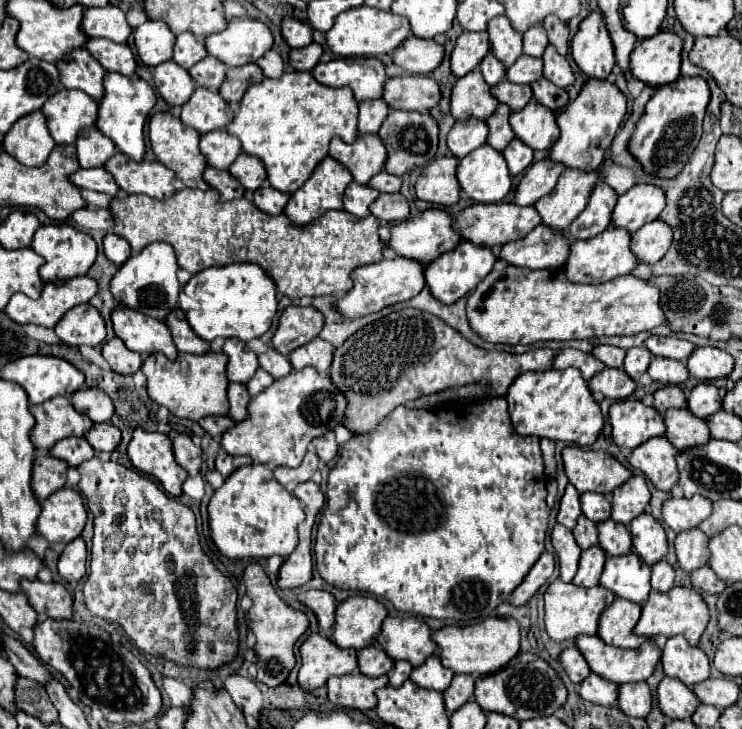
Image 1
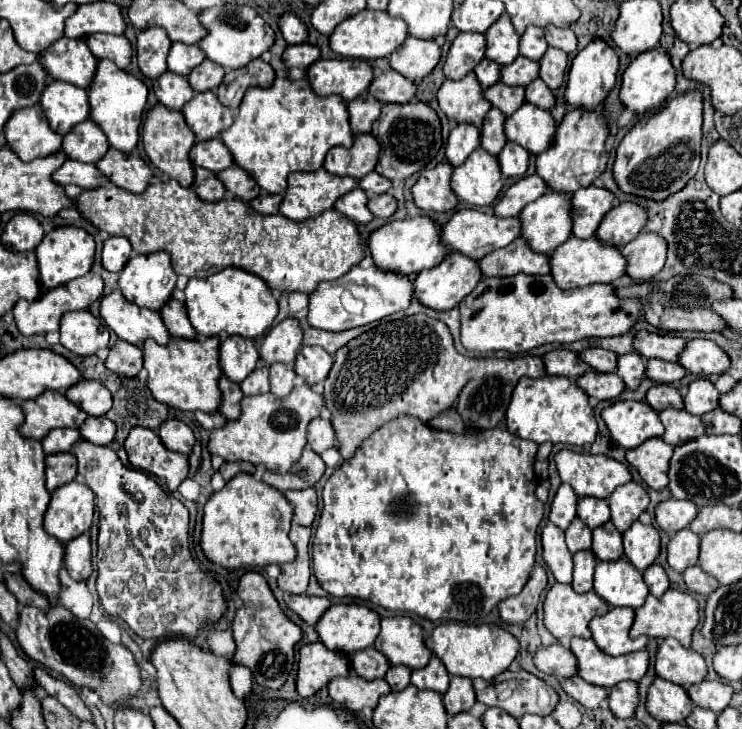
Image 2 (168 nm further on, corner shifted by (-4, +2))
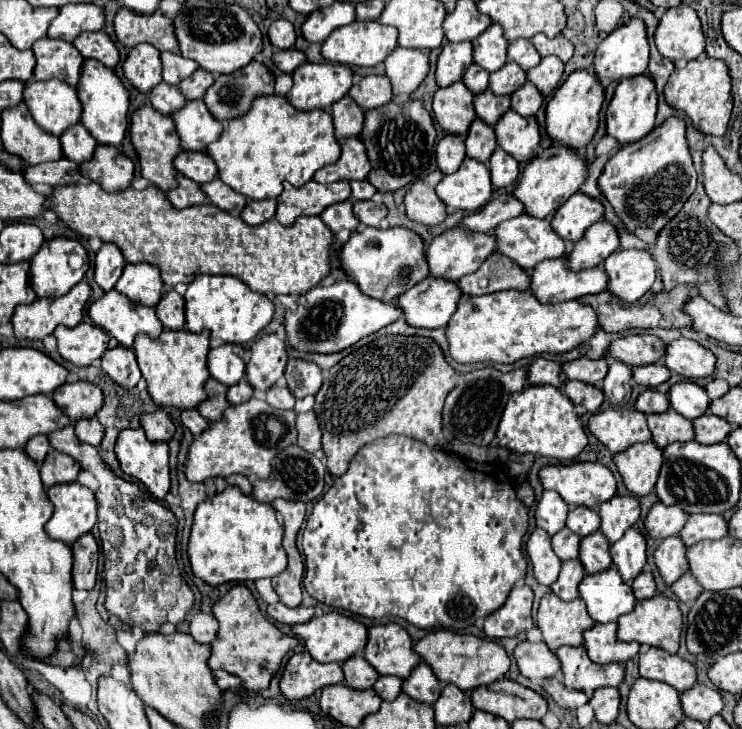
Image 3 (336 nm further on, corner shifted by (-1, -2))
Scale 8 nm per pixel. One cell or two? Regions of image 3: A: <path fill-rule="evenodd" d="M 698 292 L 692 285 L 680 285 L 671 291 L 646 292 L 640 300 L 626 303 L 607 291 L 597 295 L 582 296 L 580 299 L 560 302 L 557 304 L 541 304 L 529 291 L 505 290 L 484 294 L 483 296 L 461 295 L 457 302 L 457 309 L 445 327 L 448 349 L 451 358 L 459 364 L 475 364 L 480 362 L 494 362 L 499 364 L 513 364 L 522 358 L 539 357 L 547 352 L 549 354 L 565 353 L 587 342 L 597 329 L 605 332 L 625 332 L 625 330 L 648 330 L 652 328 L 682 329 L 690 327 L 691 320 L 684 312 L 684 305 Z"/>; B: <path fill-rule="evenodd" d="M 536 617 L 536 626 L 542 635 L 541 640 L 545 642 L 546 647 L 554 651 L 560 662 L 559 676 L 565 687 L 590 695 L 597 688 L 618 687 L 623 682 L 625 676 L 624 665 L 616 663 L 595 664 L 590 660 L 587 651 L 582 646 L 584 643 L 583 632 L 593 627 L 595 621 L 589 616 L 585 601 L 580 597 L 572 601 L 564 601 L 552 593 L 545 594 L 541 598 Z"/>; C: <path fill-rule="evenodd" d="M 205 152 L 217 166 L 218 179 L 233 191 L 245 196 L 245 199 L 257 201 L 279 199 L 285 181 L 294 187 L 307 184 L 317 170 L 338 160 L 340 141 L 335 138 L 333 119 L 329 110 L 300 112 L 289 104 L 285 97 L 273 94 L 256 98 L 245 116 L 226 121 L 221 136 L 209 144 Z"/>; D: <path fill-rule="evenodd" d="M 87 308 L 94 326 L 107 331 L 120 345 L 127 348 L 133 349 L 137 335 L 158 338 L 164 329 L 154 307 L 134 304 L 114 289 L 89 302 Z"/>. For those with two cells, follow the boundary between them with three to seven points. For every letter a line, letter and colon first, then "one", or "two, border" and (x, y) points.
A: two, border (578, 299), (580, 303), (586, 304), (592, 309), (597, 318), (598, 328)
B: two, border (581, 646), (560, 645), (553, 650)
C: one
D: one

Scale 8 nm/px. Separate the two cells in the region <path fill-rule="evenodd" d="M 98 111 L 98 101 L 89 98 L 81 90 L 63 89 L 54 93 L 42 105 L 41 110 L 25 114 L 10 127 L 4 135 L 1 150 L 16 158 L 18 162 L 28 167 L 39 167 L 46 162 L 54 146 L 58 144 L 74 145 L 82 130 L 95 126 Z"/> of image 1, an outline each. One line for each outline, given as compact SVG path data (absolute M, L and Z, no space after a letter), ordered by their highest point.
M61 88L44 102L41 111L56 144L74 145L78 133L95 126L98 101L81 90Z
M36 110L14 122L4 135L1 150L24 166L39 167L46 162L54 146L57 144L49 134L46 117L41 110Z

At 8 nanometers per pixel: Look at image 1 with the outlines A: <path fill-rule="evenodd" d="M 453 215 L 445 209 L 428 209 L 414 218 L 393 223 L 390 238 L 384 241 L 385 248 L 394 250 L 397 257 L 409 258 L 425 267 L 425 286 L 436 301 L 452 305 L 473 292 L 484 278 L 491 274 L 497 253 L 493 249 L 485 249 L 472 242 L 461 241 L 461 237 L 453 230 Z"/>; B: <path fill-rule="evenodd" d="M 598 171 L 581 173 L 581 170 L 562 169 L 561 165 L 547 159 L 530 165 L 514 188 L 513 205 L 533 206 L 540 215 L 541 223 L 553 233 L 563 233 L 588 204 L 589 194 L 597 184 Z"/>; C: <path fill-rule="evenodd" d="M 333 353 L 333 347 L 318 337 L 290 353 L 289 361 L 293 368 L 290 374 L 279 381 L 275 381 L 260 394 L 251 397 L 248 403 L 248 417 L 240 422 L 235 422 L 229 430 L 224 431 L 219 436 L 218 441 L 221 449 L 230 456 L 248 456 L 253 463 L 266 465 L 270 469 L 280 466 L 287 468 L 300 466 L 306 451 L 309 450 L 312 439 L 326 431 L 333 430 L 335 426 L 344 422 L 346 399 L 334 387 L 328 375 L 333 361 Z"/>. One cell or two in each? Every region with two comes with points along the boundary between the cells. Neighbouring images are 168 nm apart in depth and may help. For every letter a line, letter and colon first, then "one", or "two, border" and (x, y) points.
A: two, border (461, 241), (452, 249), (442, 253), (424, 266)
B: two, border (562, 169), (555, 185), (533, 205)
C: two, border (292, 369), (302, 369), (310, 366), (320, 373), (327, 374)

